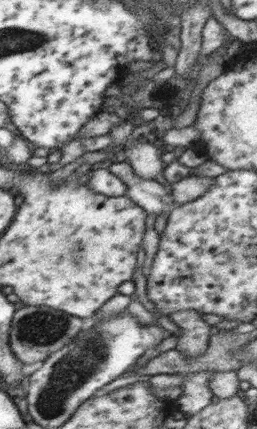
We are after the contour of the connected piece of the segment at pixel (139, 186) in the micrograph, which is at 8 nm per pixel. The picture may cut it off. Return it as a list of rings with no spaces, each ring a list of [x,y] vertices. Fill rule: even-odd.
[[[128,161],[115,162],[108,167],[108,171],[123,179],[127,185],[125,195],[142,206],[148,214],[154,213],[157,216],[166,213],[167,217],[169,211],[176,205],[171,197],[170,188],[162,180],[141,178],[136,175],[130,164]]]

